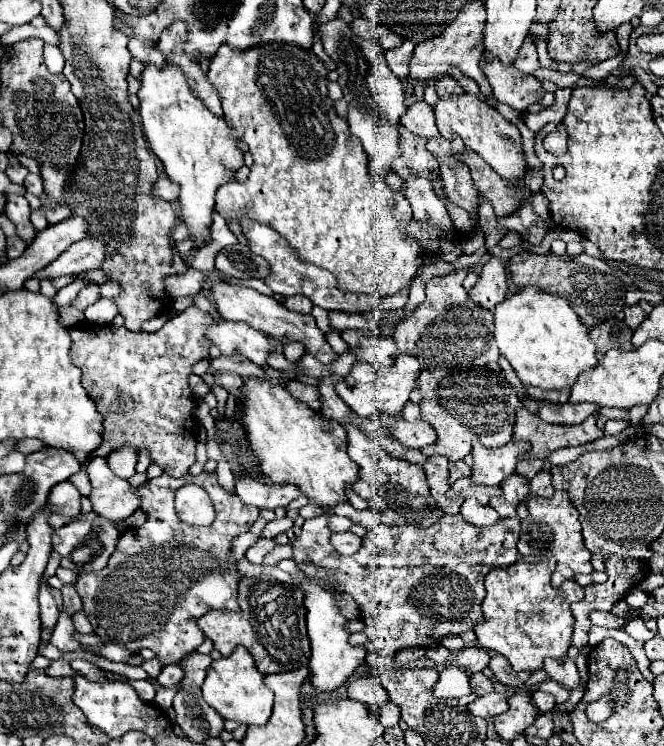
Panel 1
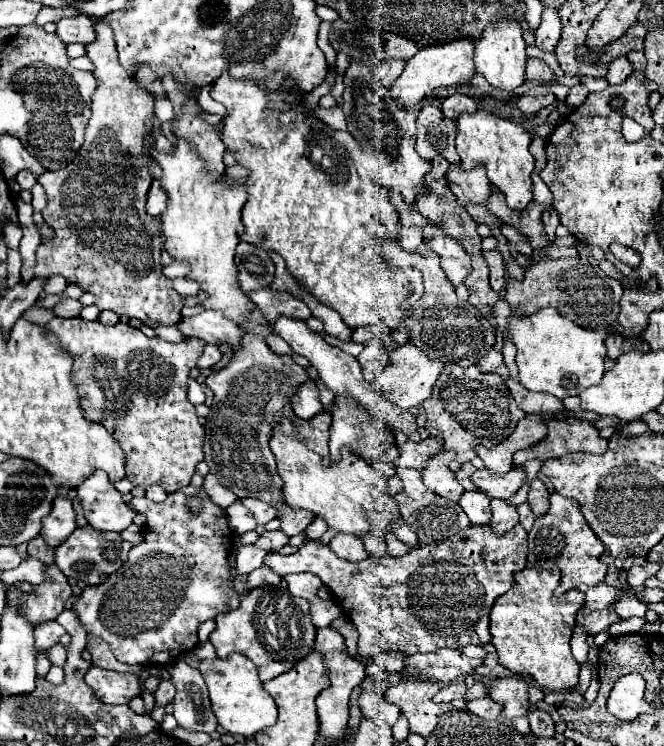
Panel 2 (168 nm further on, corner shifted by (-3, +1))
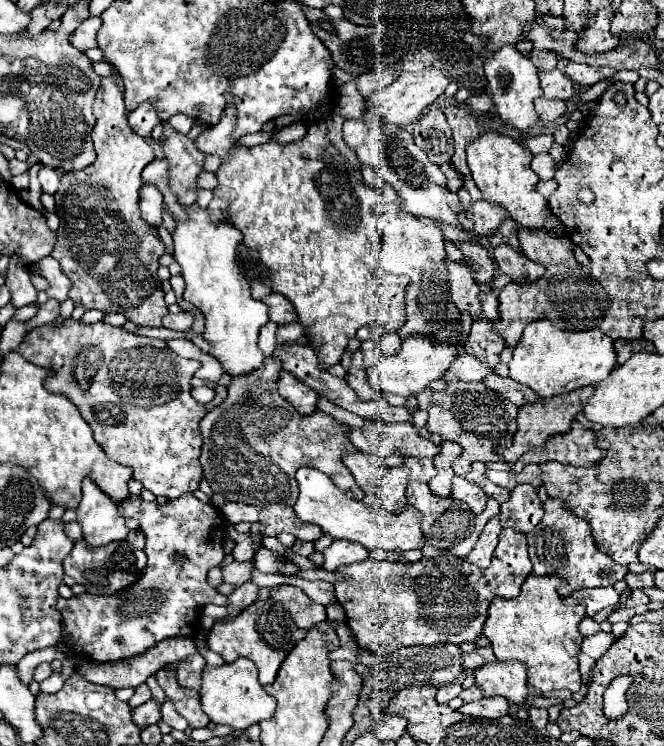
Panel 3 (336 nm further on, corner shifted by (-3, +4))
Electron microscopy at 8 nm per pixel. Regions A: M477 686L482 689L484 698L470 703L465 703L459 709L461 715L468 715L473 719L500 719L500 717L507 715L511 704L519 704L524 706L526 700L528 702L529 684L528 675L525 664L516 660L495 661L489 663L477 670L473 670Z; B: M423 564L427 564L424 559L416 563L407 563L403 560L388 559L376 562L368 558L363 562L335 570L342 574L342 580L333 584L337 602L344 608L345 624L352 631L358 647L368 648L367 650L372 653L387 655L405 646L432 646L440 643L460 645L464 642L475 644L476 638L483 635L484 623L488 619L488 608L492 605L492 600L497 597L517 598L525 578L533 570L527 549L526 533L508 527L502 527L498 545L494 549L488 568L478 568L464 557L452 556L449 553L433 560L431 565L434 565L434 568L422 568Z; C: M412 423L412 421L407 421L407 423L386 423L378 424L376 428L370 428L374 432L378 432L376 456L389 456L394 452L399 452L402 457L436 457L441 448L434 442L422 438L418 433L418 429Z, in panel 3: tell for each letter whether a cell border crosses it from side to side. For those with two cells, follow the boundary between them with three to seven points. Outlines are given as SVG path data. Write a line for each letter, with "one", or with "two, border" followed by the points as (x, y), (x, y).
A: two, border (485, 697), (501, 695), (511, 703)
B: one
C: one

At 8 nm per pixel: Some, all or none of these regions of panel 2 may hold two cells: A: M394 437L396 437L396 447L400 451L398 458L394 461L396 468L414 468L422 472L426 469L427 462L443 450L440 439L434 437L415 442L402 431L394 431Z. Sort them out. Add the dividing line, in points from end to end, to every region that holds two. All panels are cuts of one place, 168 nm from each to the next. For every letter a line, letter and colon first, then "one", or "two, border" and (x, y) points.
A: one

